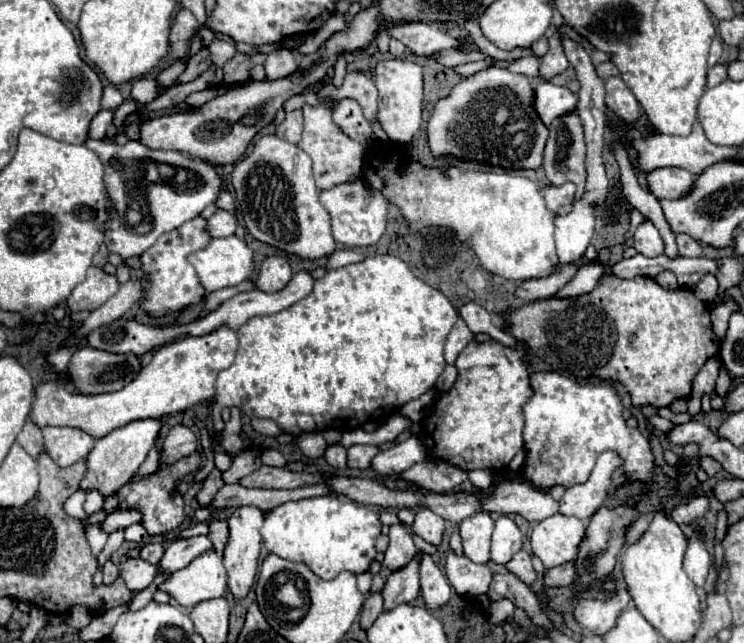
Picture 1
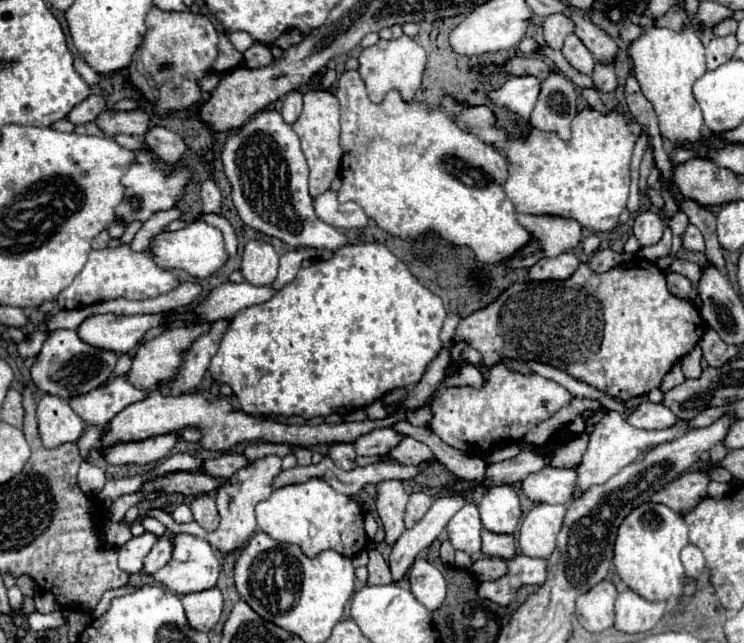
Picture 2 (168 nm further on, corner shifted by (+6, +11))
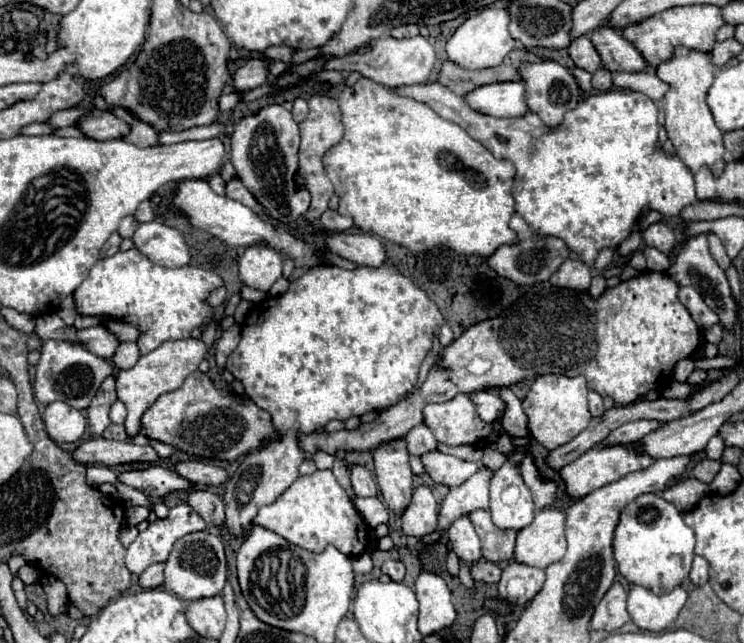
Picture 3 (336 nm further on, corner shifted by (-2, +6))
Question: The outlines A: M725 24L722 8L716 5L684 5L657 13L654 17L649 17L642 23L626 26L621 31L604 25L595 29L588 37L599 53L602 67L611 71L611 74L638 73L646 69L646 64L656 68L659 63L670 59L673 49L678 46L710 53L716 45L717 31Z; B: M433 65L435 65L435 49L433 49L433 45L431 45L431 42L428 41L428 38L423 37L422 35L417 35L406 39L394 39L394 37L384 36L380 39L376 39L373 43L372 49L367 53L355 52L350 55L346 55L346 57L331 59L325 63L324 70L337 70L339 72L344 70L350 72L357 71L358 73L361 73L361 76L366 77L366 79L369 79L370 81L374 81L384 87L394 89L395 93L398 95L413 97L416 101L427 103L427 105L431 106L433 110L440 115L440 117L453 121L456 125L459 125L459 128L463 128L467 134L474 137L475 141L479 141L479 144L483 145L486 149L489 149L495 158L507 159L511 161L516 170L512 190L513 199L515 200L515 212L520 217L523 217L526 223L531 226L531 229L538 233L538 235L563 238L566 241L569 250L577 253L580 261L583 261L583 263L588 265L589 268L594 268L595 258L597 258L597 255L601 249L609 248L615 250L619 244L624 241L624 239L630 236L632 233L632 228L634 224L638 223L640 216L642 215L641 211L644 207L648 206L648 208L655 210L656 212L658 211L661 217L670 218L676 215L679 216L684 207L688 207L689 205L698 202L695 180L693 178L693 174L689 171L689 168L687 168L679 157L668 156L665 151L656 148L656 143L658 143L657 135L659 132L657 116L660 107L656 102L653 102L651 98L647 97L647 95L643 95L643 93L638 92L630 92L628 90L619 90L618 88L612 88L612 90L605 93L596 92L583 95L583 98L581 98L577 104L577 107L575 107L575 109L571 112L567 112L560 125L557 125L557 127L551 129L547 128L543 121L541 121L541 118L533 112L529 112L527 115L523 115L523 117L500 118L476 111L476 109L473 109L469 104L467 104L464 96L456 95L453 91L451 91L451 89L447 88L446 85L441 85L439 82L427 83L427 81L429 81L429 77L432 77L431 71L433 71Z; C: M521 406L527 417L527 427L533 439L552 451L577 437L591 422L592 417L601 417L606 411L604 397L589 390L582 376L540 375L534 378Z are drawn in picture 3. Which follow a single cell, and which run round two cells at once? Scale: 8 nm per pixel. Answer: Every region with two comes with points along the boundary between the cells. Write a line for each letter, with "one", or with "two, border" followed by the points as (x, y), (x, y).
A: two, border (621, 31), (620, 33), (635, 47), (646, 63)
B: two, border (426, 83), (408, 84), (393, 88)
C: two, border (590, 390), (587, 393), (587, 408), (592, 416)

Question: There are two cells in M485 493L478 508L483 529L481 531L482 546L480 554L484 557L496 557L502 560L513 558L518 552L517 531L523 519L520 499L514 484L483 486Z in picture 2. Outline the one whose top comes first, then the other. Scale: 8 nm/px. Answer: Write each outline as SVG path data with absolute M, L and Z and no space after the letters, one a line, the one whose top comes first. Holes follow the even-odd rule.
M500 484L483 487L485 493L478 505L482 526L495 534L517 534L523 519L523 513L514 484Z
M483 527L481 539L481 556L496 557L507 561L510 558L513 558L518 552L516 534L495 534Z

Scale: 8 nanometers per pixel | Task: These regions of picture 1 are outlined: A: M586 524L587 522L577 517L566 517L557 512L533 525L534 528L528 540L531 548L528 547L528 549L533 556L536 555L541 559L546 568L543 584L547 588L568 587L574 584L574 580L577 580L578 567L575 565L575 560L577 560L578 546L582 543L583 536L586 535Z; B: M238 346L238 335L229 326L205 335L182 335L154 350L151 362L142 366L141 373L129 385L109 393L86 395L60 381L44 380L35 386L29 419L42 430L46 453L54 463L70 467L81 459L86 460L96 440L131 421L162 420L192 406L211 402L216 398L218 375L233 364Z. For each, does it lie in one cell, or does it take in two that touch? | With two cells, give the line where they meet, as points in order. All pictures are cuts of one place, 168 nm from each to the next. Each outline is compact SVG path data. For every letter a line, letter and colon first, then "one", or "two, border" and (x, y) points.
A: two, border (574, 562), (569, 560), (546, 569)
B: two, border (41, 429), (51, 425), (73, 426), (84, 430), (95, 440)

